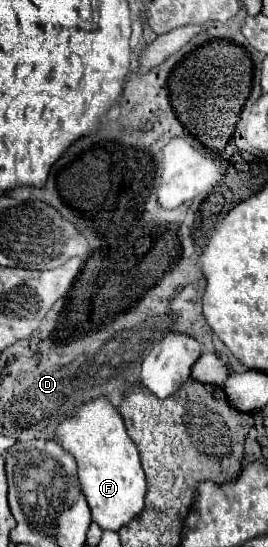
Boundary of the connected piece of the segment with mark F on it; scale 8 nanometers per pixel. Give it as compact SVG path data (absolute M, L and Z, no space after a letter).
M96 397L76 405L72 415L56 427L56 441L76 459L78 483L88 499L92 519L102 529L118 531L128 523L128 519L134 519L138 513L142 513L146 481L140 467L138 449L126 433L118 409L106 397Z

